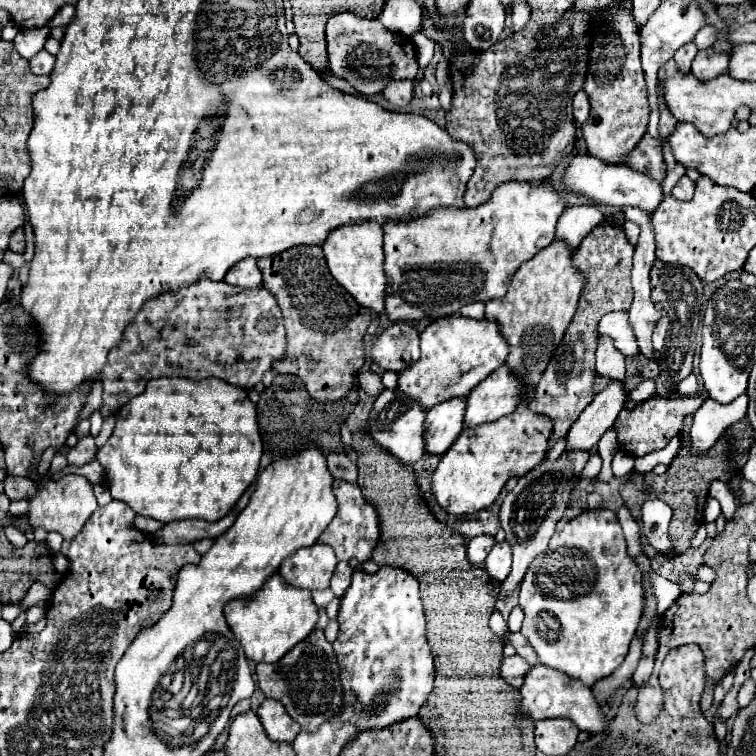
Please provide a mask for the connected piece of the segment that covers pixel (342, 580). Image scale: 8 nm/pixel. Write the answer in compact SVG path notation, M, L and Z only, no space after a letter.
M346 561L336 565L336 571L334 571L334 577L332 577L332 585L330 585L330 589L334 591L334 595L336 595L338 599L340 599L340 597L344 595L344 591L350 587L352 573L354 573L354 569L352 569Z

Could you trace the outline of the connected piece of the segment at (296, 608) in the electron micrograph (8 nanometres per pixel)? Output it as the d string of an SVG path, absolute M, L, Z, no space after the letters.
M272 575L270 581L254 597L234 599L228 603L224 615L246 657L254 663L276 663L296 643L304 641L318 623L318 607L314 605L310 591L288 587L280 575Z

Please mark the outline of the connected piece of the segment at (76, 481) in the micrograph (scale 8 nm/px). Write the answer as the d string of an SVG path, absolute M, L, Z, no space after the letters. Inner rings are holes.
M62 475L58 479L44 479L44 487L42 491L30 499L30 513L28 513L28 523L36 529L42 527L46 531L56 531L64 537L64 541L74 539L82 527L86 525L86 521L90 519L90 515L96 511L98 503L92 491L92 483L82 477L82 475Z

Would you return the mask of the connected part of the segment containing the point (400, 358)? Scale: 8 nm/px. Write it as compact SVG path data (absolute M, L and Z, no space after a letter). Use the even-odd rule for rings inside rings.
M410 323L390 325L376 341L370 351L370 359L386 371L402 371L416 363L420 357L418 331Z

